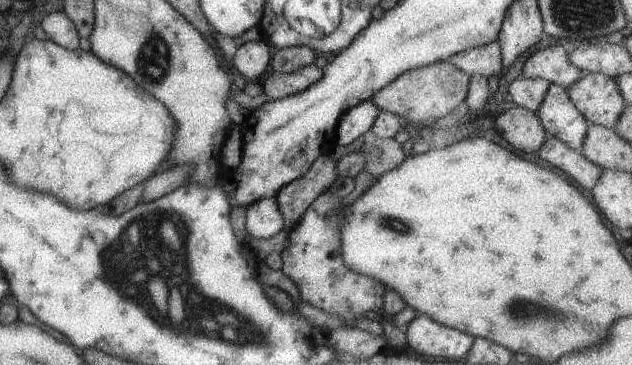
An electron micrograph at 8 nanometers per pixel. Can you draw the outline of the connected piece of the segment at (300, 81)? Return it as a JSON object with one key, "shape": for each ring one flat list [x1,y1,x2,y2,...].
{"shape":[[312,62,286,74,268,71,260,79,260,83,266,96,269,96,270,99,279,99,304,90,322,75,323,72]]}

